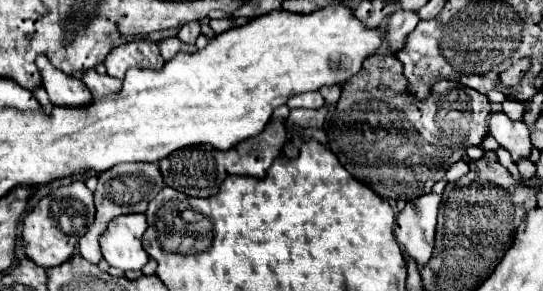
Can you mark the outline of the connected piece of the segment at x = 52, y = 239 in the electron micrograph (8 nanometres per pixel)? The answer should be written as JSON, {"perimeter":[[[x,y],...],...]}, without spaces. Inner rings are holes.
{"perimeter":[[[75,181],[71,185],[51,191],[23,221],[21,239],[25,255],[33,263],[39,263],[43,269],[51,269],[65,263],[75,253],[77,241],[87,233],[93,219],[95,219],[93,193],[85,187],[83,181]]]}

